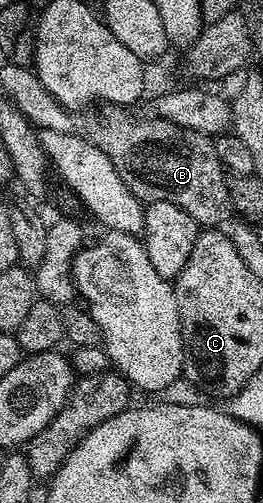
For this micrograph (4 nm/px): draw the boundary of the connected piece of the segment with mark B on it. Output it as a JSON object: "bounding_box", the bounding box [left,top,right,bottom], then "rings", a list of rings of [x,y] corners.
{"bounding_box":[103,106,234,228],"rings":[[[108,106],[103,111],[104,152],[114,162],[122,182],[141,202],[173,202],[202,228],[218,228],[231,219],[234,209],[229,179],[215,153],[213,137],[159,118],[153,119],[152,128],[148,128],[146,121],[135,120],[124,106]]]}

